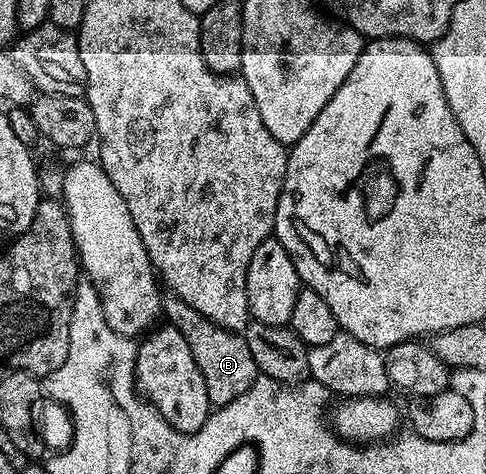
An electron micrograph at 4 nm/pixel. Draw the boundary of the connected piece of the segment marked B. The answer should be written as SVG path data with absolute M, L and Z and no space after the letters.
M176 296L164 299L163 318L168 325L183 332L183 340L187 340L187 348L191 348L191 356L195 356L195 364L199 364L199 372L203 372L203 384L207 384L210 407L226 406L231 400L243 396L243 392L247 392L247 388L251 388L251 384L259 377L257 365L254 358L251 357L251 348L247 348L244 337L240 333L225 330L219 324L207 320L207 316L195 312L195 308L191 308L191 304L187 304Z

